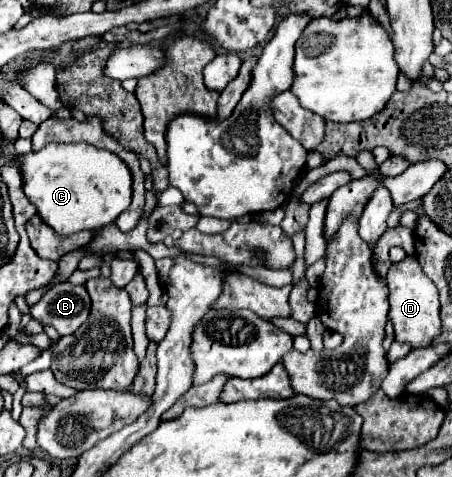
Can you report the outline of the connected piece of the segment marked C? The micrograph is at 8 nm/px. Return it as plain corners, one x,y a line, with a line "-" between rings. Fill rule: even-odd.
52,142
38,152
18,156
16,162
20,162
26,198
36,206
38,216
62,236
112,224
130,206
132,174
114,152
86,142

